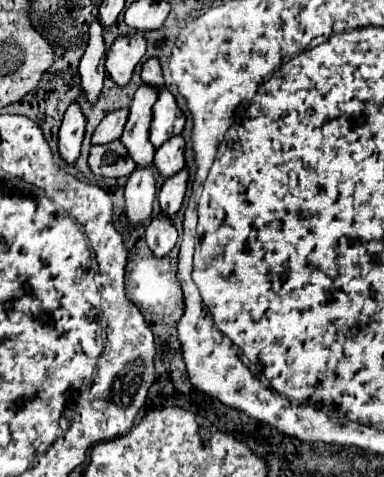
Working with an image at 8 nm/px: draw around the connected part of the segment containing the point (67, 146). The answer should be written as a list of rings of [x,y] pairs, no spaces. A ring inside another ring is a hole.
[[[72,104],[62,120],[60,132],[58,132],[58,150],[66,164],[74,164],[80,156],[80,144],[84,138],[84,126],[86,118],[80,112],[78,104]]]

